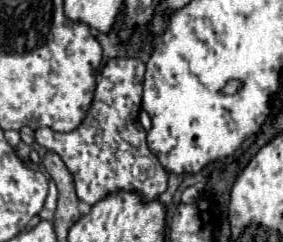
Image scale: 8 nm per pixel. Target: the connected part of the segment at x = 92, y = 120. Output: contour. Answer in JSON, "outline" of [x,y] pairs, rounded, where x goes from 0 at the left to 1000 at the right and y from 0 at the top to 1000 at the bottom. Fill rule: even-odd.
{"outline":[[[399,240],[357,298],[357,331],[336,364],[336,413],[293,512],[237,554],[187,545],[180,529],[131,529],[124,579],[180,628],[201,628],[237,678],[244,711],[265,736],[265,777],[279,826],[307,843],[350,835],[364,810],[406,785],[477,785],[505,810],[512,835],[548,826],[569,793],[590,785],[590,702],[562,678],[541,628],[519,612],[512,537],[491,504],[498,455],[498,380],[505,380],[505,306],[512,264],[484,240]],[[484,645],[519,645],[555,686],[555,727],[534,744],[477,744],[463,727],[463,686]]]}

